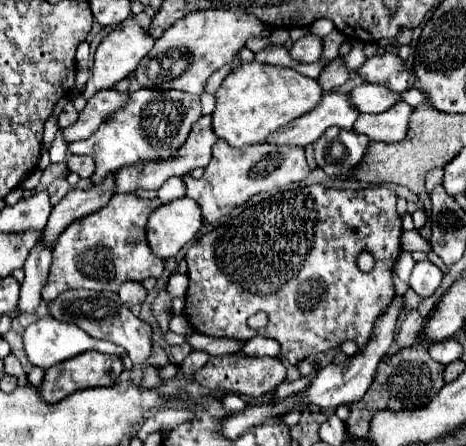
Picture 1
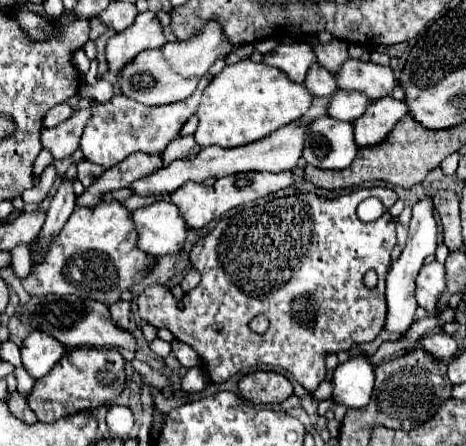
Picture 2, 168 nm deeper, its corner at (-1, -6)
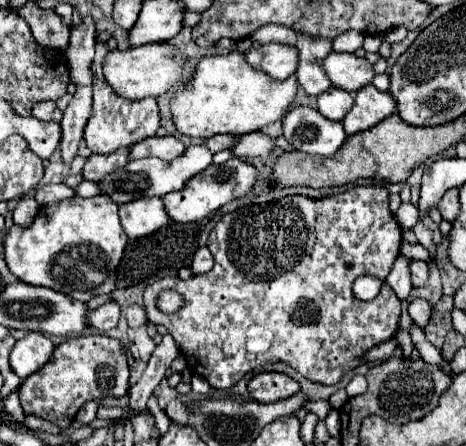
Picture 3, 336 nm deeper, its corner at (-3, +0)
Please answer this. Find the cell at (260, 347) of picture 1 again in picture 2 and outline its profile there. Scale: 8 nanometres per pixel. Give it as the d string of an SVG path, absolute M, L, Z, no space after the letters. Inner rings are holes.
M196 366L196 368L190 368L188 372L186 372L186 376L182 378L182 390L186 390L186 392L202 392L204 390L204 386L208 386L210 384L210 378L204 374L204 370L200 368L200 366Z

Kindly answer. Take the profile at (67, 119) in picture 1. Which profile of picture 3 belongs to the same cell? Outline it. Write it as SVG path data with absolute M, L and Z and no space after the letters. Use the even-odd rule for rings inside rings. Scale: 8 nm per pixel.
M40 102L40 104L34 106L32 116L36 116L38 120L56 120L56 122L60 122L62 112L58 110L56 102Z

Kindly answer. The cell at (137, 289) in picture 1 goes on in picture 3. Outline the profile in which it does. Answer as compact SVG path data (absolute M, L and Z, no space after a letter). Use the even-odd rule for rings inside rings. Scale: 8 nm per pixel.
M108 302L96 310L92 310L92 326L98 332L108 332L118 326L120 320L120 306L116 302Z

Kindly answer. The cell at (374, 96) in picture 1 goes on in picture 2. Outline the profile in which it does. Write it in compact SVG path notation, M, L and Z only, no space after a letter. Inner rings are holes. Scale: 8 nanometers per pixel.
M336 90L336 94L330 98L330 104L326 108L326 114L334 120L344 120L344 122L354 122L360 118L366 110L370 100L354 90Z

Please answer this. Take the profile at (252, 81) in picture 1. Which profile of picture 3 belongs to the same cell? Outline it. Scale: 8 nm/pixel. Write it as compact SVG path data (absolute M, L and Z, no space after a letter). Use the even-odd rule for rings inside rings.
M228 52L204 58L190 84L176 92L172 100L172 118L176 128L186 136L210 138L214 134L248 134L282 120L298 90L296 76L274 80L266 72L252 68L242 52Z

